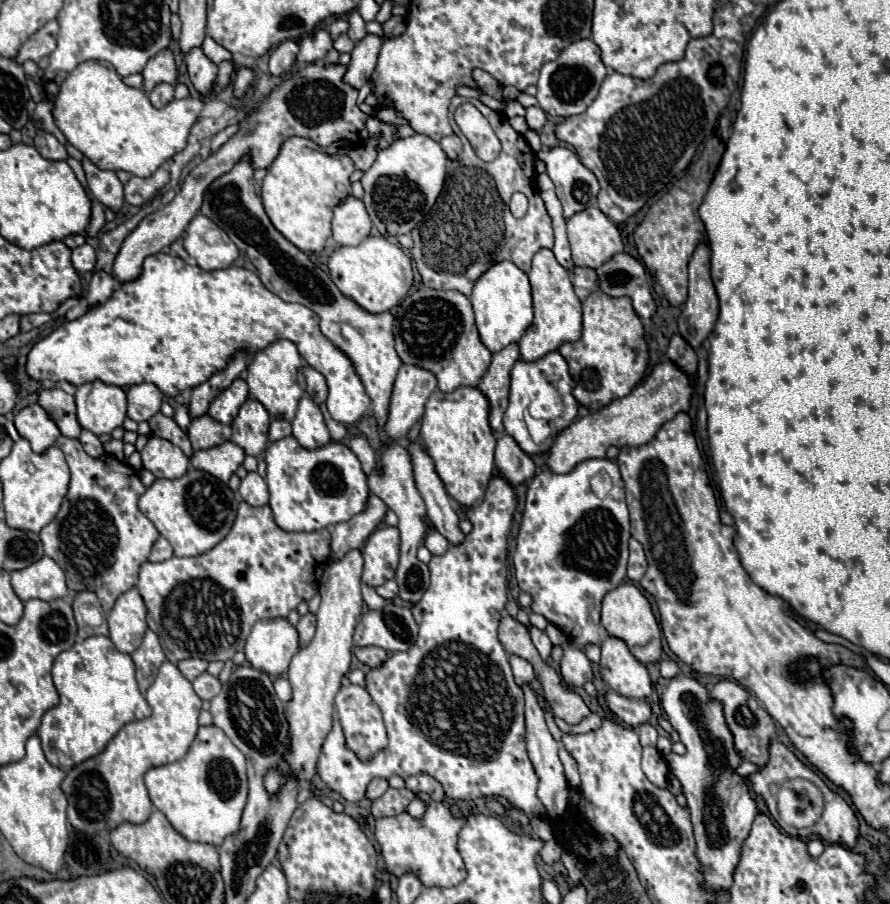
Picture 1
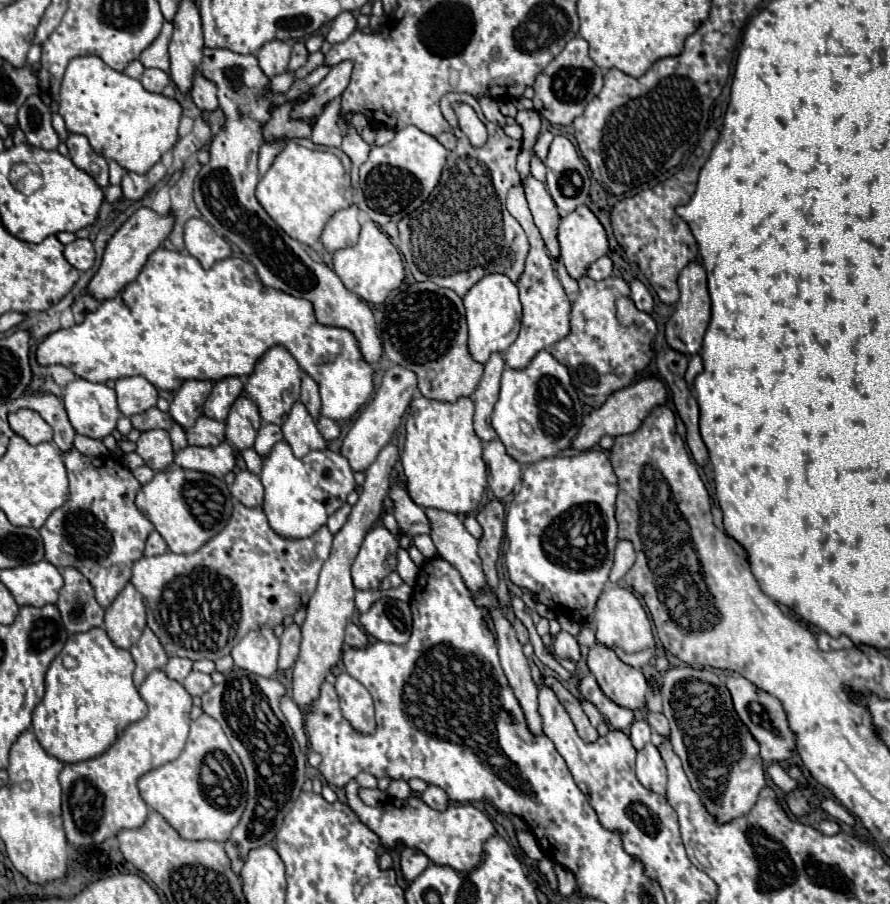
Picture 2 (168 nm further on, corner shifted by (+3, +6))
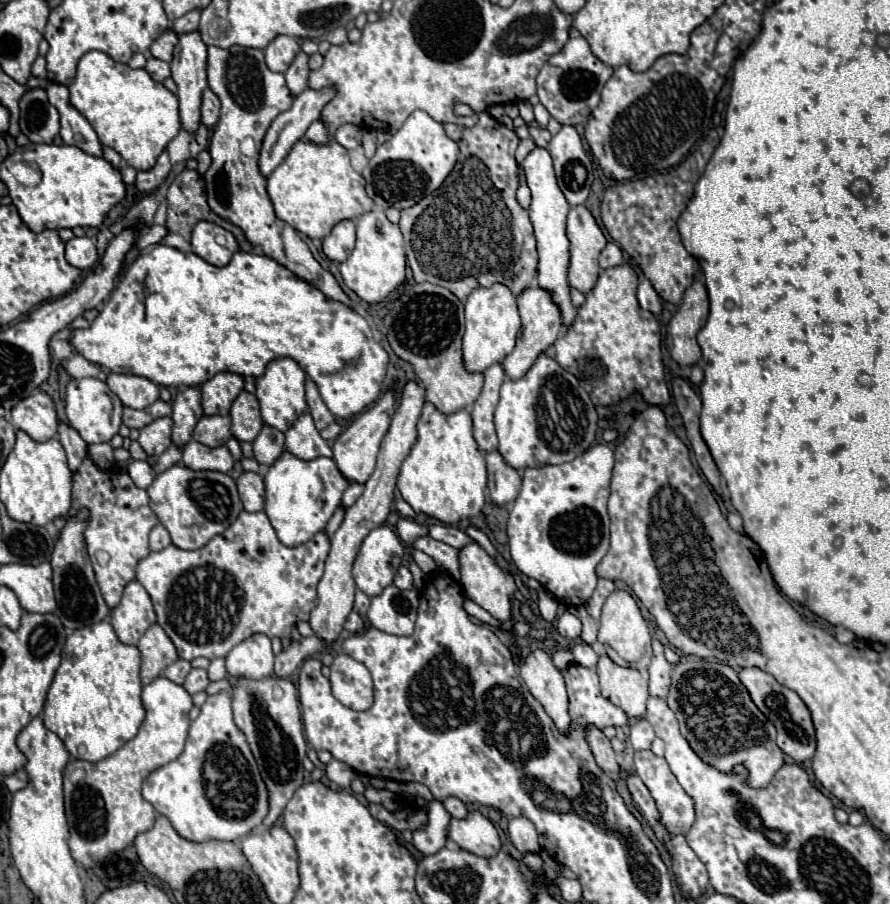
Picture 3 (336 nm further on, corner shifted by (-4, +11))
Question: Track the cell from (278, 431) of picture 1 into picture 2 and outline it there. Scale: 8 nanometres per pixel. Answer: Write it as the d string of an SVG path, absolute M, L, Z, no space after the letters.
M263 424L257 432L257 440L253 448L261 458L265 458L271 452L271 448L281 440L283 440L283 432L277 424Z

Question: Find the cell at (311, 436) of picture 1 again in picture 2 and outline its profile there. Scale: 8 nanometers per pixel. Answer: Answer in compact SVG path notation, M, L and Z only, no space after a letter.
M295 402L289 418L283 424L283 436L297 458L307 456L311 450L325 450L325 440L319 434L313 418L301 402Z

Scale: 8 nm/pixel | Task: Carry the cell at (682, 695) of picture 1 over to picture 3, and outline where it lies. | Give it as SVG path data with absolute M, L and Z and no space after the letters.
M700 657L680 661L674 665L666 703L674 711L684 739L706 765L726 775L734 773L736 765L742 765L748 771L746 783L754 789L768 787L774 773L784 765L784 753L776 747L776 729L752 703L732 667L722 665L716 659Z

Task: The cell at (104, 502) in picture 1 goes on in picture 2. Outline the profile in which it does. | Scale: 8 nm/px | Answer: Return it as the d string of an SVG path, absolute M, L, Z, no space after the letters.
M73 448L71 452L67 452L63 456L63 462L65 462L67 474L69 474L71 498L67 500L67 504L57 508L47 518L43 528L39 530L43 544L45 544L45 558L57 568L65 568L65 566L77 568L91 582L97 602L103 608L107 608L129 582L131 566L135 560L139 560L143 556L145 540L153 532L153 524L135 506L135 496L137 496L141 484L121 462L117 462L113 458L87 458Z

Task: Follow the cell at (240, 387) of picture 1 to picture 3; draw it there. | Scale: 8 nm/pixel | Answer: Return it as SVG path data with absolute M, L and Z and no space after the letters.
M218 373L200 389L204 415L228 415L234 399L244 389L244 379L236 373Z

